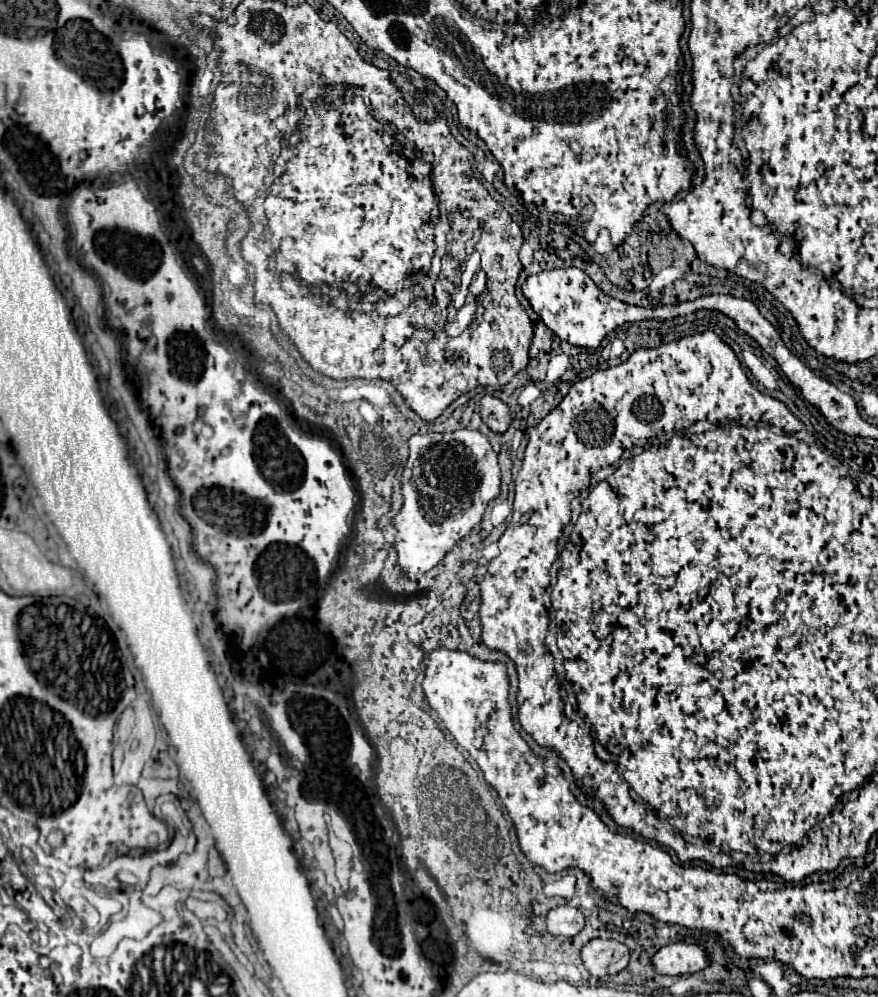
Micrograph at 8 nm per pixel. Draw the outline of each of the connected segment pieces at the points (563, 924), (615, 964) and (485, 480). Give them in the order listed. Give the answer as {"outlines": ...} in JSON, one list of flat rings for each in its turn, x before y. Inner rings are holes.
{"outlines":[[[558,906,552,908,546,916,546,930,552,936,564,936,572,938,584,928,584,914,578,908,572,906]],[[594,938,582,948,580,958,584,968,592,976,602,978,602,976,618,974,620,970,624,970,630,960,630,950,618,940]],[[454,430,450,434,416,434,408,440,410,456,402,472,402,508,392,518,396,528,394,548,404,580,418,580,432,570,480,520,490,500,500,494,500,466,496,452,478,430]]]}

